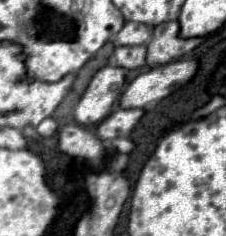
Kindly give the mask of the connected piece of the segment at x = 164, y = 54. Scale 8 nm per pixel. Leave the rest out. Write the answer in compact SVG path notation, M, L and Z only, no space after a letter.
M169 21L155 27L153 37L147 45L147 65L163 65L177 57L183 57L185 53L193 51L197 45L201 45L207 37L191 37L183 39L179 35L179 23Z

